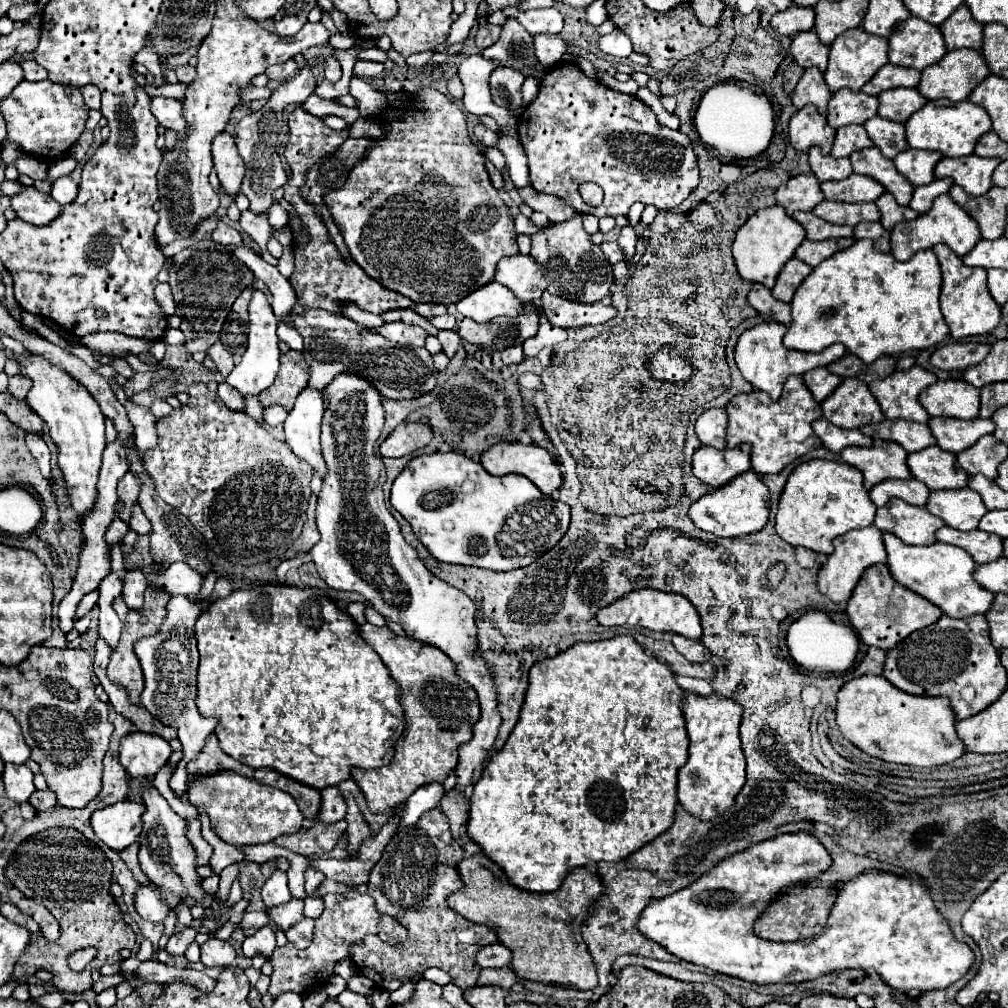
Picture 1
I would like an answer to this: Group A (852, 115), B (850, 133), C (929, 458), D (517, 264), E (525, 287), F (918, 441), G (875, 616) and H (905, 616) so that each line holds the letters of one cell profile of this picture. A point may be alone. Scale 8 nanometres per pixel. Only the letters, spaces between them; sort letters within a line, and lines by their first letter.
A
B
C
D E
F
G H

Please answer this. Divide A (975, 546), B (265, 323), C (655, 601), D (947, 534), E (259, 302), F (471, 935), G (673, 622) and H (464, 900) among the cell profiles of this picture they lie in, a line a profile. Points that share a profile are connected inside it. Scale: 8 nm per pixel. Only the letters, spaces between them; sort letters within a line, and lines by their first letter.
A D
B E
C G
F
H

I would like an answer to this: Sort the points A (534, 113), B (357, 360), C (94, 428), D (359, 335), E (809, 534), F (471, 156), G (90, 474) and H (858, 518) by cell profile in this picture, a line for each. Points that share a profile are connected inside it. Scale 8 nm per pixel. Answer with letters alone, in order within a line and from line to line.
A
B D
C G
E H
F

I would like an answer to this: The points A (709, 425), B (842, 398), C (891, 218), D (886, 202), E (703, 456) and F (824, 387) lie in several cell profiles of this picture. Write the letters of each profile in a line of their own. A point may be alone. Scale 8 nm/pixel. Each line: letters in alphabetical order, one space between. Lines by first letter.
A
B
C D
E
F

